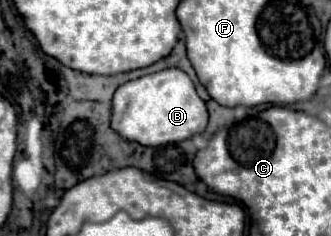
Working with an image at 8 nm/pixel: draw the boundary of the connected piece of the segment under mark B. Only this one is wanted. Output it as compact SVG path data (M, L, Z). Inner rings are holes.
M167 68L125 82L117 88L113 96L111 126L123 138L143 146L165 146L203 132L207 128L207 108L197 96L191 78L179 68Z

